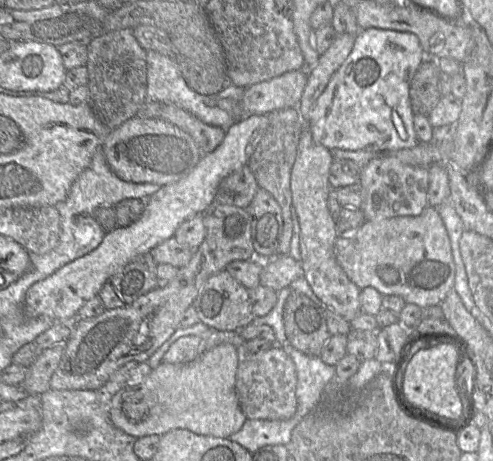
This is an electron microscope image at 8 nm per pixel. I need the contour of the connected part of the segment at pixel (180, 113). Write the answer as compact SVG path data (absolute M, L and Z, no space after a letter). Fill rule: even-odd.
M161 104L161 118L189 134L203 155L211 153L223 141L226 129L208 125L175 104Z

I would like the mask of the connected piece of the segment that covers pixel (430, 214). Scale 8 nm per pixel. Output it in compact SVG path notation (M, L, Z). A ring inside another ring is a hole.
M427 206L418 216L366 220L354 232L338 235L335 256L348 278L360 289L373 287L382 295L396 295L423 310L440 305L454 286L451 243L435 207ZM381 266L393 266L397 270L397 283L387 284L380 278Z

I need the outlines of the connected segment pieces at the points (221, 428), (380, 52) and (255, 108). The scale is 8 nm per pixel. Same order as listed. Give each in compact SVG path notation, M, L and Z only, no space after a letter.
M228 343L213 347L185 364L161 362L140 384L125 385L112 397L110 420L116 428L136 439L161 436L173 429L228 438L239 431L247 419L235 393L237 366L237 350Z
M375 27L360 30L350 54L311 110L310 129L314 141L329 150L381 153L418 145L409 89L424 59L425 53L413 33Z
M309 68L286 72L245 89L244 116L268 115L273 111L295 108L308 81Z

